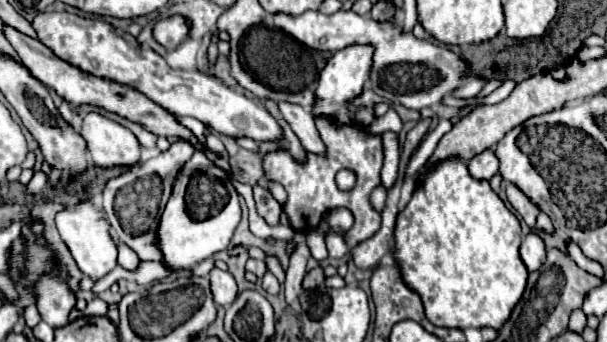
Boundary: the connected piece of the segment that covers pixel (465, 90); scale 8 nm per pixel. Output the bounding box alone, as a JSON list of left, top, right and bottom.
[454,76,486,99]

